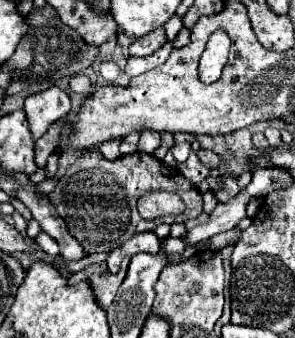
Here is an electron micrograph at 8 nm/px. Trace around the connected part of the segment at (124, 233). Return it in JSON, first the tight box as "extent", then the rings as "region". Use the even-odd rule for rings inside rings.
{"extent":[50,150,202,254],"region":[[[100,150],[86,152],[60,178],[56,190],[50,192],[50,200],[64,218],[70,234],[80,242],[86,254],[108,254],[116,246],[130,240],[134,234],[154,230],[156,224],[140,218],[136,210],[136,200],[152,190],[178,194],[186,204],[186,210],[182,214],[184,222],[202,214],[202,194],[196,190],[196,186],[186,180],[178,170],[166,166],[162,160],[146,152],[134,152],[116,160],[104,158]]]}

